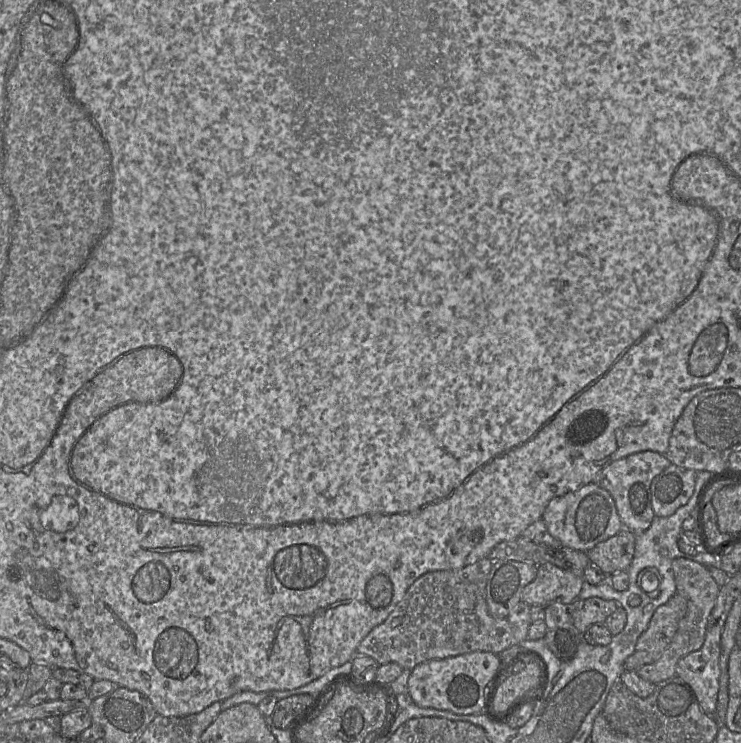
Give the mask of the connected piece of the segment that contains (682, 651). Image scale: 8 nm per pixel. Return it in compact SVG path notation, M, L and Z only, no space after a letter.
M676 558L673 560L672 567L677 593L687 600L687 612L680 620L673 640L661 657L657 661L644 665L636 671L641 678L654 684L674 677L678 661L687 654L697 651L702 647L705 641L708 619L720 592L720 586L712 577L708 567L686 558Z

